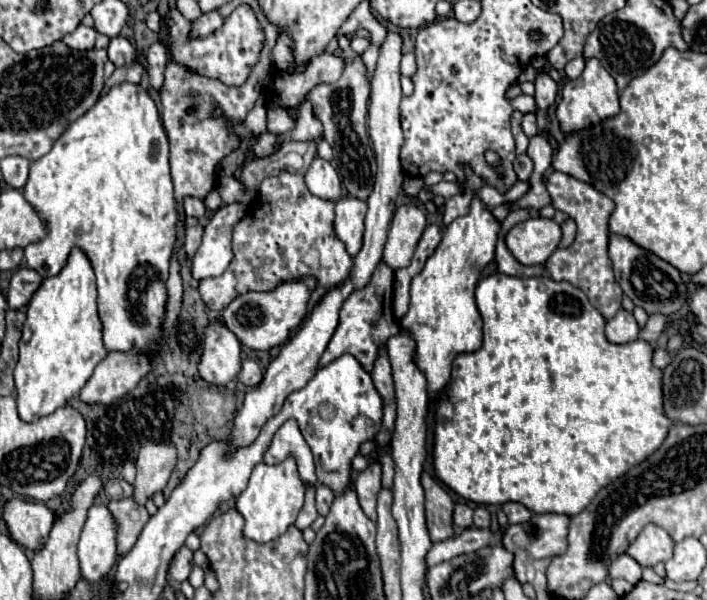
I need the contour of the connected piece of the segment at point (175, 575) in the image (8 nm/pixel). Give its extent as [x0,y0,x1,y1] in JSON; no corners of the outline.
[169,547,193,583]

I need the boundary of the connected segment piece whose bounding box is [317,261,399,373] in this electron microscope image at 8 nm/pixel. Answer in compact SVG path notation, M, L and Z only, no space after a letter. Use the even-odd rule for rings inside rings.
M381 261L371 281L363 289L351 293L349 299L343 303L341 313L339 313L339 327L335 329L335 335L331 337L323 357L319 359L317 369L325 367L327 363L341 357L343 353L351 353L361 363L361 367L367 373L371 373L375 359L379 357L379 349L387 343L389 337L397 333L399 333L399 323L393 315L393 269L389 269Z

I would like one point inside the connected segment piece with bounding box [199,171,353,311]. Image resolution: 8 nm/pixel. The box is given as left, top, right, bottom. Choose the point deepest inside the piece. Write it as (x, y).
(288, 234)

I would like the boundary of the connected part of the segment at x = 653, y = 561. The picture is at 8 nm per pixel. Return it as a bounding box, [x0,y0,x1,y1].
[627,525,673,567]

